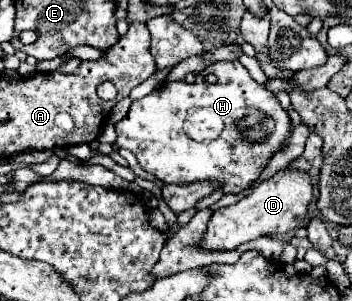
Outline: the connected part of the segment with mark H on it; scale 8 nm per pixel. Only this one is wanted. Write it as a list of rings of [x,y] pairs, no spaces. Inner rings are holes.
[[[236,59],[236,61],[218,61],[210,65],[196,77],[196,83],[184,83],[184,81],[174,81],[174,83],[162,83],[156,87],[150,95],[132,101],[128,115],[116,123],[116,145],[132,151],[140,163],[140,167],[164,183],[192,183],[192,181],[202,181],[202,179],[216,179],[224,185],[224,193],[240,193],[246,189],[258,175],[262,173],[262,167],[266,165],[266,159],[272,157],[282,141],[288,135],[290,129],[290,117],[278,103],[274,95],[270,95],[264,85],[258,85],[248,70]],[[206,74],[216,75],[216,83],[206,83],[203,78]],[[248,107],[262,111],[264,115],[270,115],[276,121],[274,133],[270,133],[264,141],[248,141],[242,137],[238,129],[238,121],[246,117]]]

